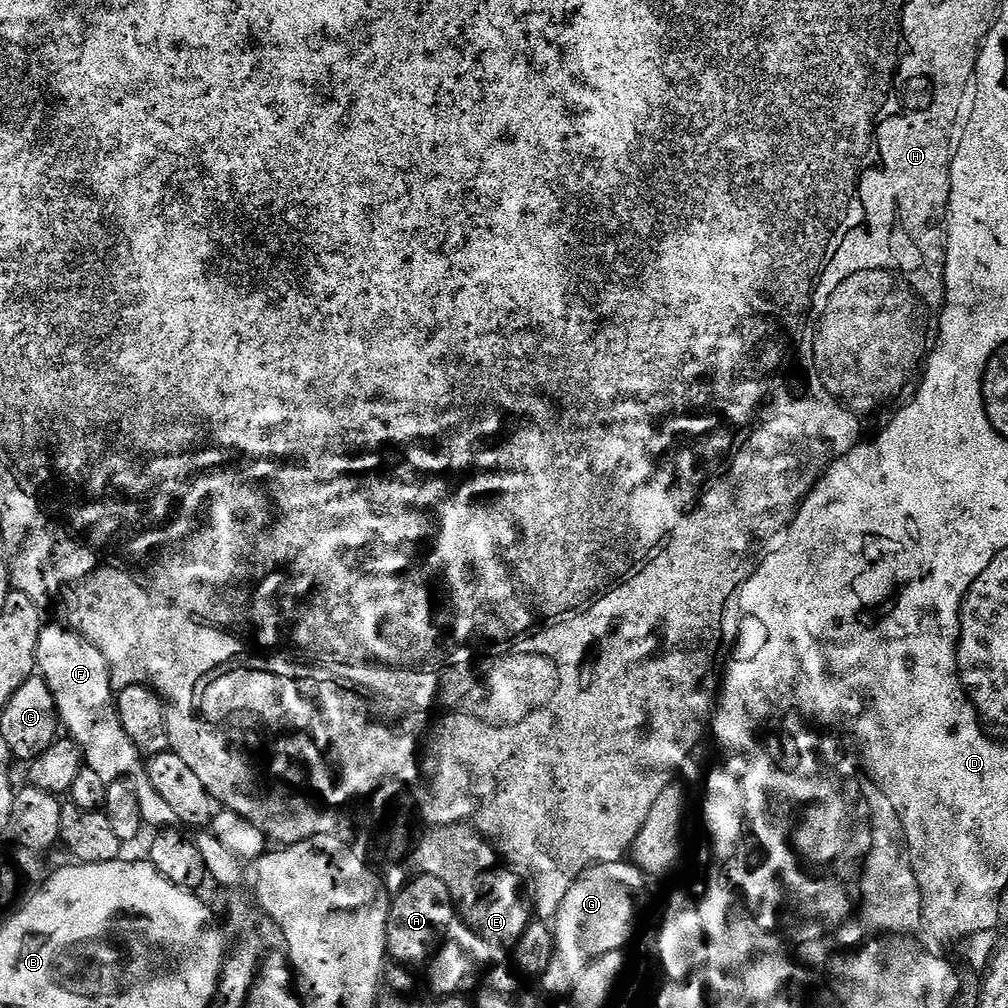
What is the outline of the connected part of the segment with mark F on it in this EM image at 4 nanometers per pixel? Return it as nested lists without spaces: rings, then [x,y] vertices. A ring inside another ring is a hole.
[[[52,622],[52,625],[46,624],[40,629],[35,658],[37,673],[44,677],[54,694],[61,725],[82,750],[85,767],[95,770],[102,782],[107,784],[128,777],[134,778],[138,806],[145,825],[152,830],[171,829],[177,823],[174,809],[160,797],[158,790],[154,790],[154,782],[150,782],[147,771],[144,771],[140,752],[130,742],[126,730],[122,729],[112,677],[102,652],[81,634]]]

